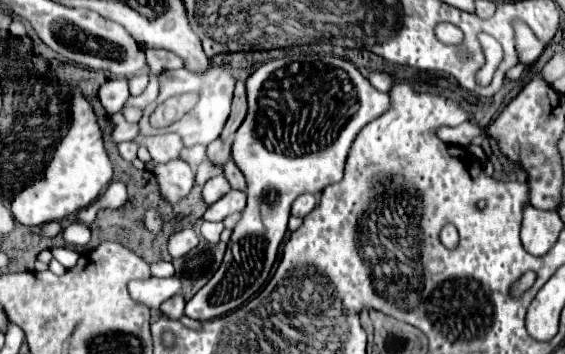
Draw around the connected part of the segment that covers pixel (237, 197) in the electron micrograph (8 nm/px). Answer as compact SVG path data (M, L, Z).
M230 190L224 198L220 198L218 202L214 202L212 206L208 206L208 210L204 214L204 220L220 222L220 220L224 220L226 216L230 216L234 212L242 212L244 206L246 206L246 192Z

